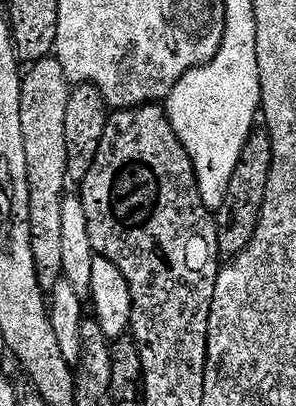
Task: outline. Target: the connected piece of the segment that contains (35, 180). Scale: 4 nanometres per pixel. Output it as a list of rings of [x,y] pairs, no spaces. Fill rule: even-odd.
[[[50,56],[32,63],[24,71],[21,80],[21,103],[19,104],[19,121],[23,124],[23,149],[27,151],[27,184],[29,185],[29,215],[31,216],[31,252],[35,252],[35,268],[39,276],[39,284],[41,289],[46,292],[52,292],[55,284],[63,277],[63,248],[61,247],[61,233],[63,233],[63,204],[67,195],[65,182],[70,181],[69,169],[67,168],[67,100],[71,84],[67,80],[67,76],[63,72],[63,64],[59,64],[59,60],[55,56]]]

